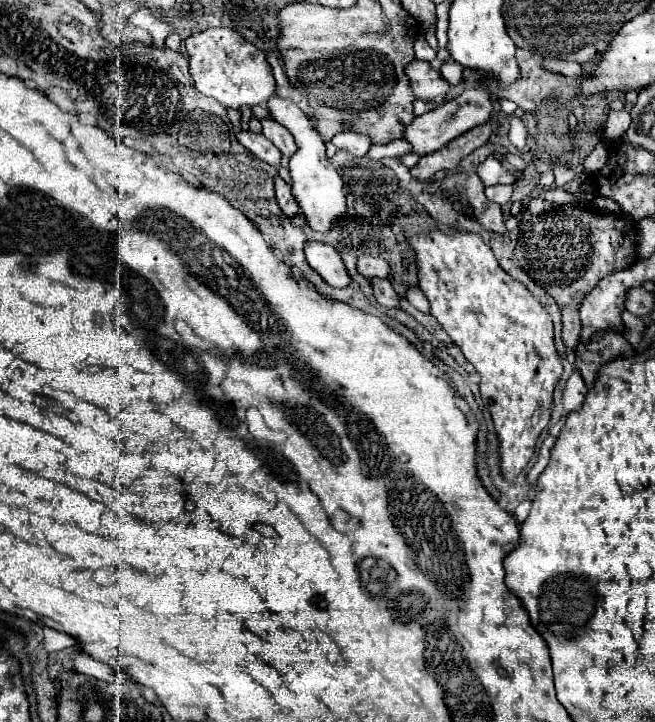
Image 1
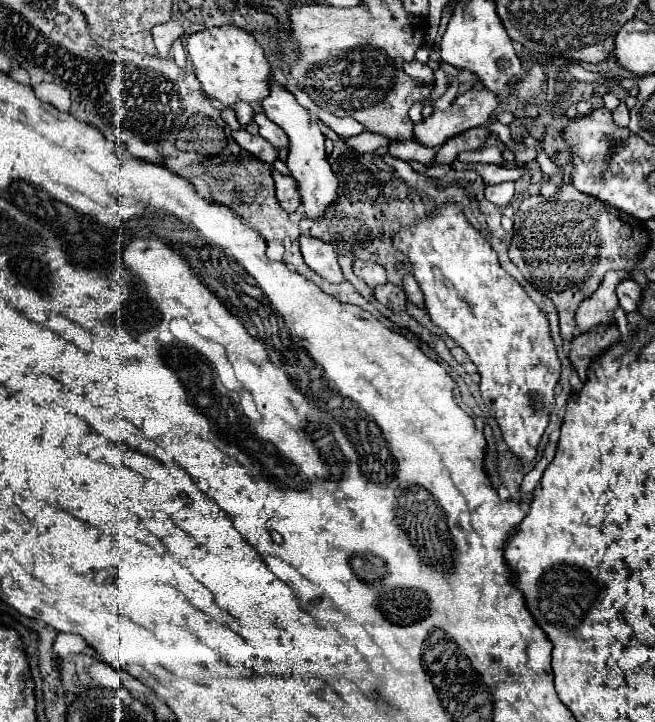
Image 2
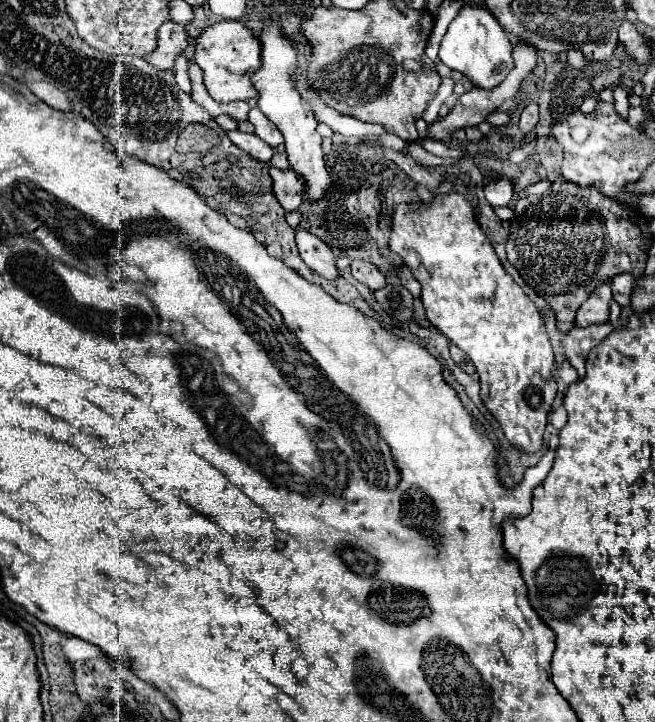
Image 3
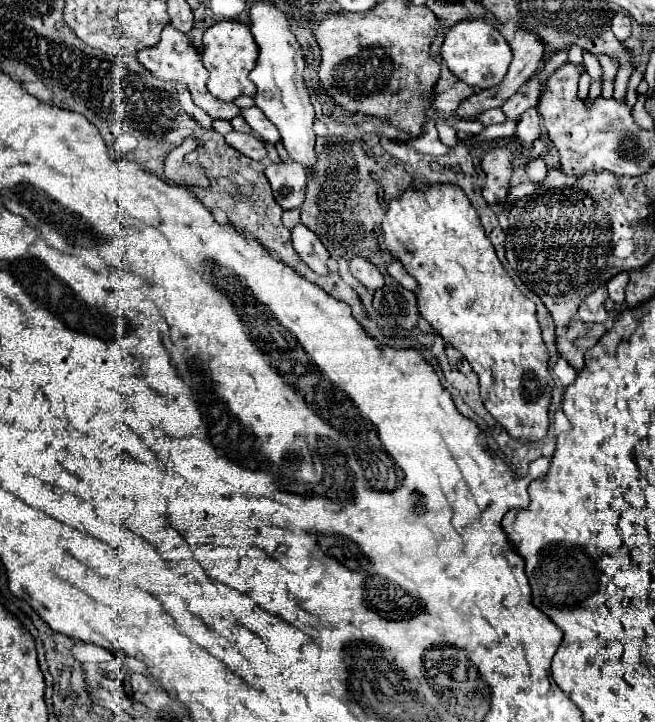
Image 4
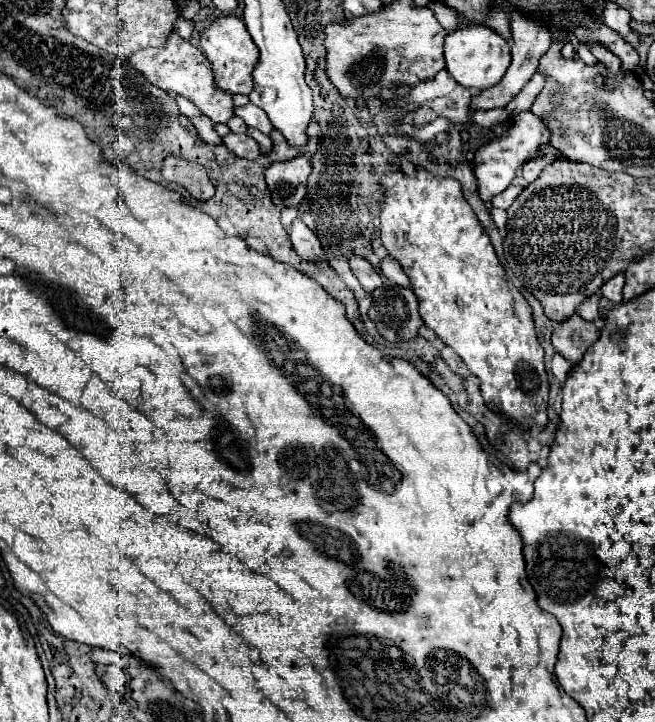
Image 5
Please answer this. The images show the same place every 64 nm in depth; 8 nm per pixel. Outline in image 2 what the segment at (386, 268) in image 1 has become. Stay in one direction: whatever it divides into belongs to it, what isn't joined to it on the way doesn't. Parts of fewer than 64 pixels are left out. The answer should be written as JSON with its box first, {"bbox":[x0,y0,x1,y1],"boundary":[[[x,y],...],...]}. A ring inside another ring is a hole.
{"bbox":[354,260,386,288],"boundary":[[[354,260],[354,274],[360,276],[370,288],[386,282],[386,270],[378,262],[366,262],[366,260]]]}

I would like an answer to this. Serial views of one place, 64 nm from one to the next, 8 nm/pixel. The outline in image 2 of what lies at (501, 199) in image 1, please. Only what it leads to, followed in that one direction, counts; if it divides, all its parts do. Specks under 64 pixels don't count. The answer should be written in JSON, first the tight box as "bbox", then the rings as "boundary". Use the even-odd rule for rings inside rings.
{"bbox":[486,182,514,206],"boundary":[[[504,182],[504,184],[494,184],[486,186],[486,198],[496,204],[496,206],[508,206],[514,194],[514,182]]]}

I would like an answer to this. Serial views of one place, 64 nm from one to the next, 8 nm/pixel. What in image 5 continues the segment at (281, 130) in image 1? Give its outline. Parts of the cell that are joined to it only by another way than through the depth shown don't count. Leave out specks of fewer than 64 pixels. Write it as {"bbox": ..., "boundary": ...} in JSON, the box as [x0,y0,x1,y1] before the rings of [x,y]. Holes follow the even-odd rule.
{"bbox":[234,104,274,134],"boundary":[[[246,104],[246,106],[242,106],[242,108],[234,108],[234,112],[236,112],[236,116],[240,116],[248,126],[252,126],[252,128],[258,128],[262,134],[272,134],[272,130],[274,130],[274,126],[270,126],[270,120],[266,118],[266,112],[264,110],[260,110],[258,106],[254,106],[254,104]]]}

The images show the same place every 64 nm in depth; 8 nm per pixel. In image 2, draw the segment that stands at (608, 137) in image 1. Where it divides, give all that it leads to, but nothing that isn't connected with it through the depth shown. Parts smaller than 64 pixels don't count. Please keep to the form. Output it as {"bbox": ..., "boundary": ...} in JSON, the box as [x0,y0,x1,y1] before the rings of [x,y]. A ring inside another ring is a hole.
{"bbox":[612,102,628,128],"boundary":[[[624,102],[612,112],[612,118],[614,118],[614,124],[616,126],[620,126],[620,128],[626,128],[628,126],[628,108],[626,108]]]}

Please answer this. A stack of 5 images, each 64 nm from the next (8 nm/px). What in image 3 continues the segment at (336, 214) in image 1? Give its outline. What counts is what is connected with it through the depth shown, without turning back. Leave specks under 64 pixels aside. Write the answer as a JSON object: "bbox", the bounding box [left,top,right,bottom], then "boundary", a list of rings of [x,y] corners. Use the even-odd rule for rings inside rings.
{"bbox":[252,20,332,202],"boundary":[[[270,20],[264,22],[264,32],[260,36],[260,42],[262,42],[262,70],[258,70],[252,76],[252,82],[260,92],[258,108],[284,134],[284,146],[286,146],[290,168],[296,170],[298,176],[302,176],[306,184],[308,200],[318,202],[332,188],[332,178],[326,170],[326,160],[322,152],[322,136],[316,132],[318,122],[314,118],[314,112],[294,88],[292,74],[296,70],[296,52],[292,50],[292,44],[278,32],[278,26]]]}

